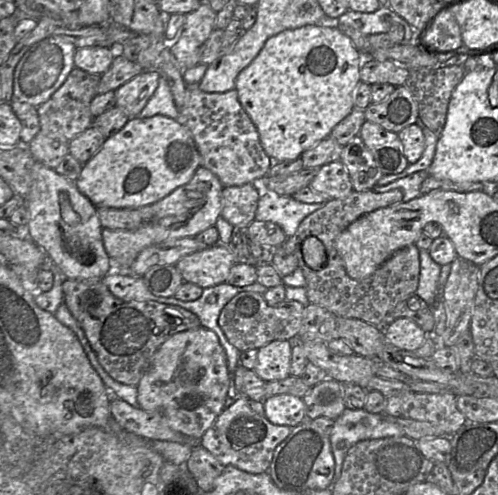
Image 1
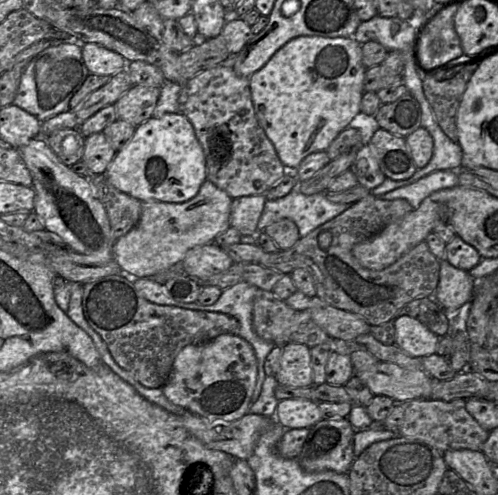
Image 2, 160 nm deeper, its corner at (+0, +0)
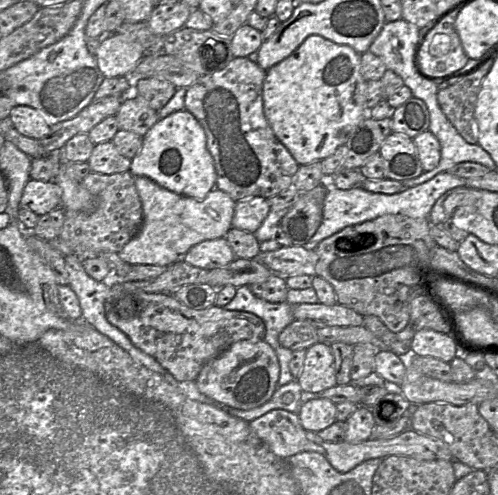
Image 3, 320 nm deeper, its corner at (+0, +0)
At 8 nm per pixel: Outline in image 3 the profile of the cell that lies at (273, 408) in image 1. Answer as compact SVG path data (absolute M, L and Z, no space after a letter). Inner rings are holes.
M312 399L302 403L297 413L302 426L313 432L319 432L337 421L336 404L328 399Z

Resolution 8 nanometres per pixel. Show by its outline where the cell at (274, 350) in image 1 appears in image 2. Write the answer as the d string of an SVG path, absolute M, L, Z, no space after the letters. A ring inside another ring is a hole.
M294 342L283 345L280 367L274 377L282 385L300 388L312 387L314 380L310 348Z

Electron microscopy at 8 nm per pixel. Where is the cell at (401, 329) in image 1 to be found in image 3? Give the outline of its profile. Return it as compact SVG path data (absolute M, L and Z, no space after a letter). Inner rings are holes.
M422 329L416 332L411 343L411 355L433 357L450 363L461 353L449 334Z

